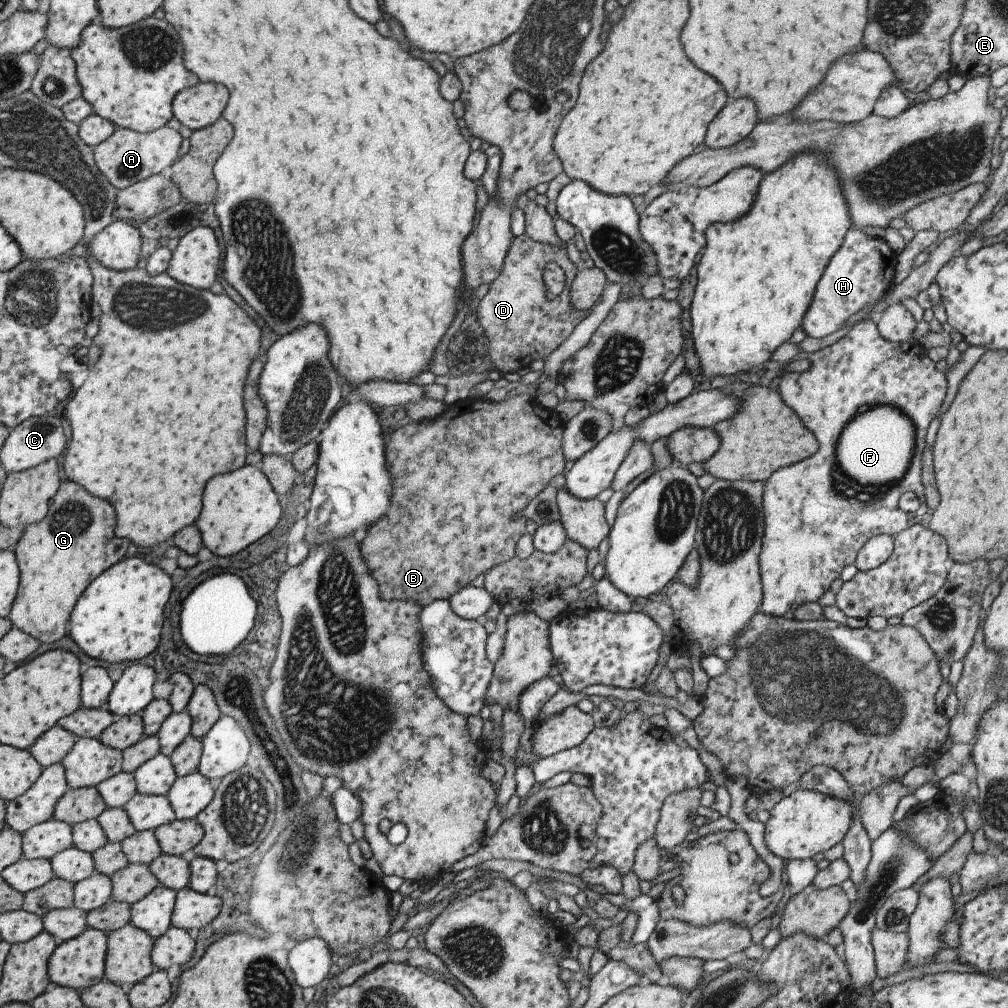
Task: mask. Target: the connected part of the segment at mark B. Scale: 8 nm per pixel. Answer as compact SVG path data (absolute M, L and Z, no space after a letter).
M521 393L506 397L501 401L482 399L455 399L455 402L447 407L434 419L407 422L399 426L390 441L384 447L384 459L386 467L390 470L391 494L390 503L384 515L363 534L360 542L360 552L369 568L369 572L378 584L378 595L386 601L398 601L413 599L421 607L428 605L433 600L448 599L461 587L471 582L473 578L485 573L491 567L497 566L515 556L514 546L519 537L525 533L525 521L522 510L549 484L553 476L557 476L563 470L566 460L562 453L563 421L553 410L544 409L538 402L537 396Z

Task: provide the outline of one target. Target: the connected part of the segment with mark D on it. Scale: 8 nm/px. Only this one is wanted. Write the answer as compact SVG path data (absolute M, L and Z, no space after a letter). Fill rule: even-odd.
M527 235L512 237L510 247L507 249L500 273L489 283L486 294L478 300L476 306L476 319L488 340L488 352L491 358L493 369L503 374L504 372L519 372L521 368L529 367L533 360L544 361L549 353L553 352L569 334L575 325L585 318L587 311L575 311L571 308L569 298L570 284L576 273L575 264L567 258L565 246L546 245L536 243ZM549 261L557 263L564 276L564 285L558 295L547 296L542 272Z

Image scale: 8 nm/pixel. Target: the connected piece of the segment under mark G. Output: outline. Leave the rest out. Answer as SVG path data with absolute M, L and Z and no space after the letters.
M69 479L59 483L57 492L50 501L47 514L41 520L23 526L19 540L11 548L20 572L19 588L16 590L10 614L7 616L13 628L23 631L39 642L52 642L65 634L64 624L84 588L102 570L119 562L127 554L130 541L116 537L114 532L111 532L113 524L115 524L115 516L107 500L87 494L83 488L71 484Z

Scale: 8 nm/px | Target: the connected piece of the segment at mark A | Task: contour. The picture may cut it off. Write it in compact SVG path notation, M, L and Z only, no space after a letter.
M163 125L151 132L140 133L115 127L113 134L92 149L92 157L101 174L116 188L124 189L134 182L157 174L178 158L181 136Z

